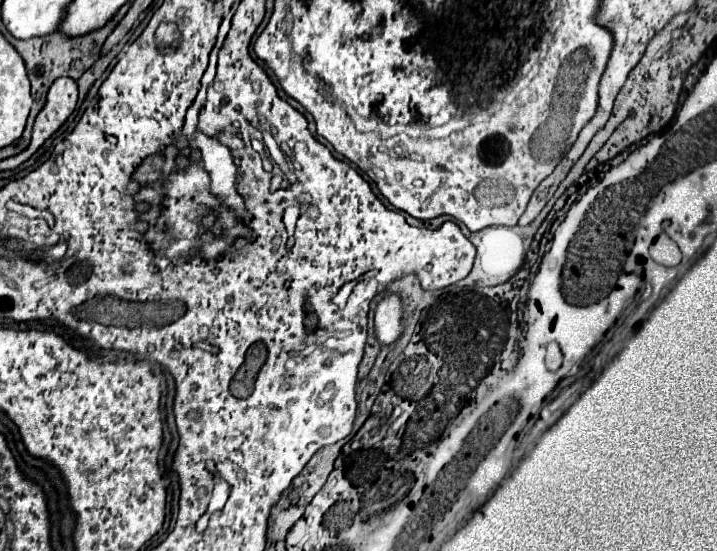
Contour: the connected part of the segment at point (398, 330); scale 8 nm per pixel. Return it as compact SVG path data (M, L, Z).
M386 294L376 310L374 310L374 334L378 340L378 346L392 346L396 340L400 340L404 326L402 326L402 298L394 294Z

